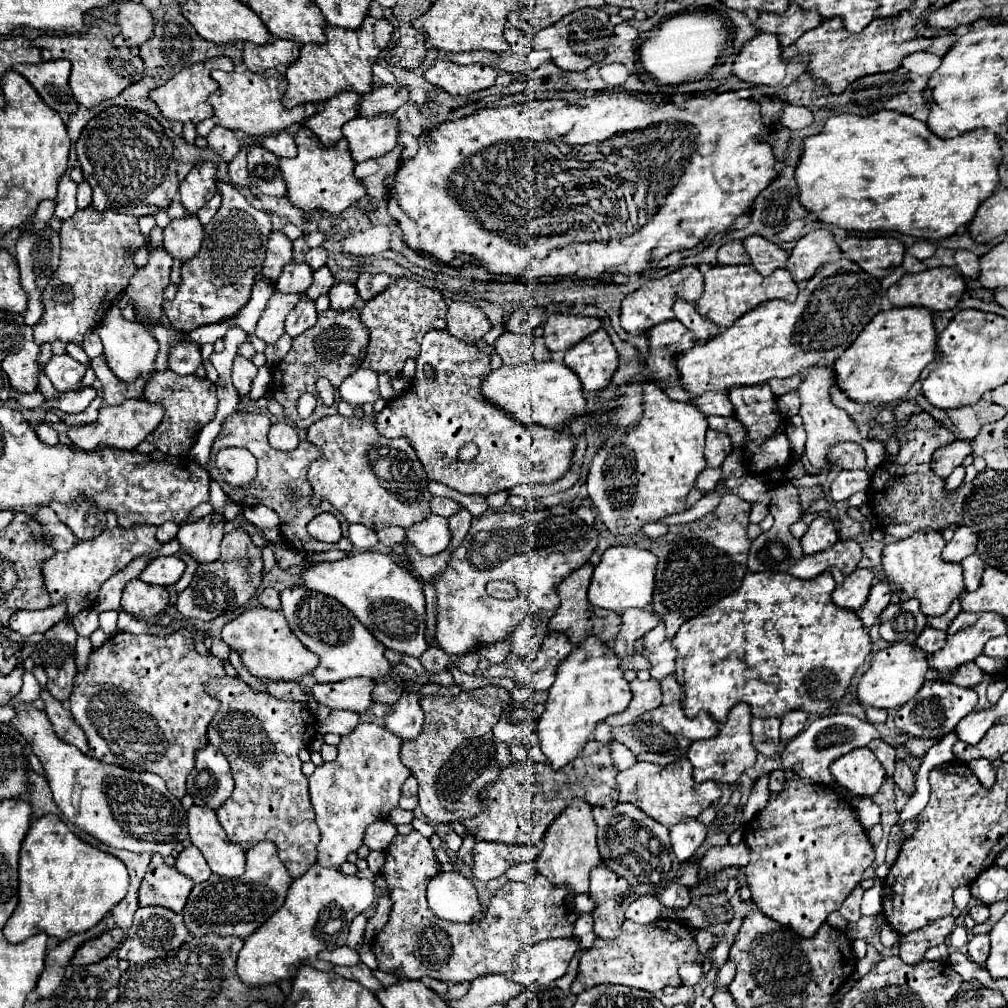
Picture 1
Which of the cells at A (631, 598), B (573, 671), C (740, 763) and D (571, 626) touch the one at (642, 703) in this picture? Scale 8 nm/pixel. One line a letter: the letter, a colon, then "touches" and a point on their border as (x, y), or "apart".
A: apart
B: touches (628, 703)
C: apart
D: apart

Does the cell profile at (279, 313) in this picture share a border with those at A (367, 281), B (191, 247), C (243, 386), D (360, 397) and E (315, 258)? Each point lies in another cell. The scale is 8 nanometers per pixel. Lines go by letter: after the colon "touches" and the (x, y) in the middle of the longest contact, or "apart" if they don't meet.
A: apart
B: apart
C: apart
D: apart
E: apart

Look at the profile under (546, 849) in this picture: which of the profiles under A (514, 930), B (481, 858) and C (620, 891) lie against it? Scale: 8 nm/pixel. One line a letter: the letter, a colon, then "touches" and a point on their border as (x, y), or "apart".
A: touches (547, 879)
B: touches (538, 855)
C: touches (589, 877)

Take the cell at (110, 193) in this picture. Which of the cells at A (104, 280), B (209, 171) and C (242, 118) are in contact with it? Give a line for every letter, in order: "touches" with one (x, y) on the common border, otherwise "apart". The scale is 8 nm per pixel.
A: touches (115, 211)
B: touches (177, 190)
C: apart

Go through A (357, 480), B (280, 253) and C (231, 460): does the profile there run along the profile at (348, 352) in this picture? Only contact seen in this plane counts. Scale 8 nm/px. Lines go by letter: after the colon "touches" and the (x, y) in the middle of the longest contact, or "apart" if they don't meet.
A: touches (321, 418)
B: apart
C: apart

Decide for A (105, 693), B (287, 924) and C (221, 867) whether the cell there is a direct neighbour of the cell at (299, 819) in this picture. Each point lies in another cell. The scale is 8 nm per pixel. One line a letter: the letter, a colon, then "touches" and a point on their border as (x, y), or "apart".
A: touches (218, 702)
B: touches (306, 871)
C: touches (227, 834)

